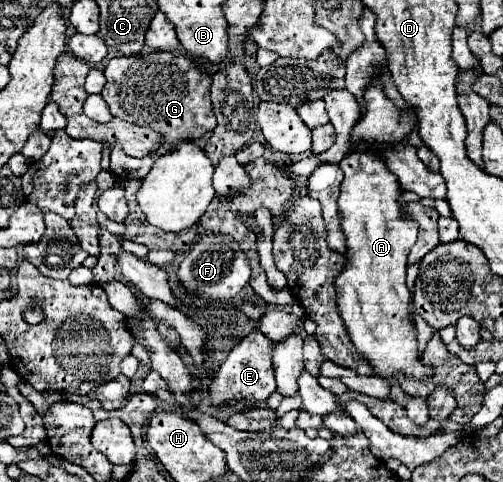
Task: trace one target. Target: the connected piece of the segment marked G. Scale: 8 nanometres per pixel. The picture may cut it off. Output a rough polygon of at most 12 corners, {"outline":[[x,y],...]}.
{"outline":[[120,56],[100,94],[166,148],[216,126],[192,56]]}

